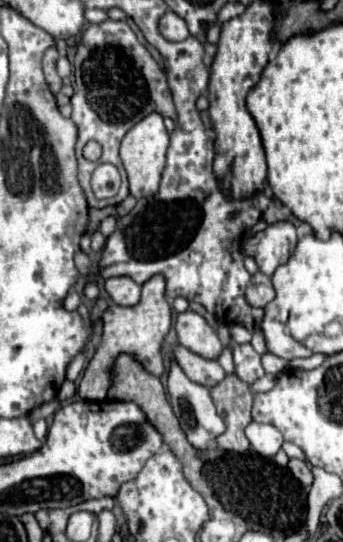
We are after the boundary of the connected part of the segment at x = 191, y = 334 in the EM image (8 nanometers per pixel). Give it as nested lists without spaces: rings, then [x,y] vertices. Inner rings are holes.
[[[186,310],[176,318],[176,332],[178,342],[188,350],[204,356],[204,358],[218,358],[222,352],[222,344],[214,332],[214,328],[204,320],[204,316]]]

